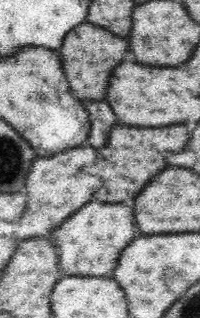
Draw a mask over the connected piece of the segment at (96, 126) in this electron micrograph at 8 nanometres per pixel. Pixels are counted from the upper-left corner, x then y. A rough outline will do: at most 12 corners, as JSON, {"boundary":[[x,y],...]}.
{"boundary":[[84,100],[90,133],[84,146],[102,148],[118,124],[105,100]]}

